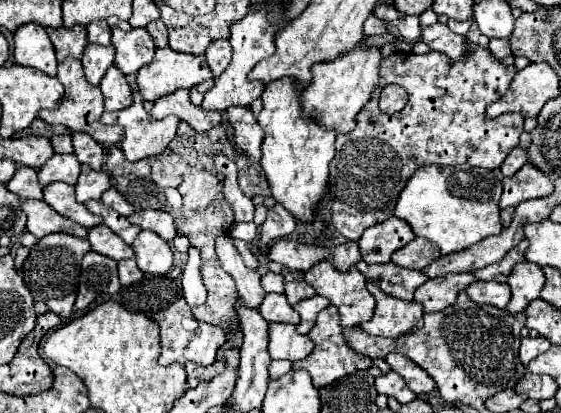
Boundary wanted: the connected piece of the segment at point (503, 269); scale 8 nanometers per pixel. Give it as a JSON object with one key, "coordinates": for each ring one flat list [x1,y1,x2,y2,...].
{"coordinates":[[522,240,518,246,514,246,500,262,496,264,490,264,482,270,474,270,472,274,478,278,478,280,496,280,496,282,506,282,512,268,518,264,518,262,524,262,524,252,528,248,528,240]]}

